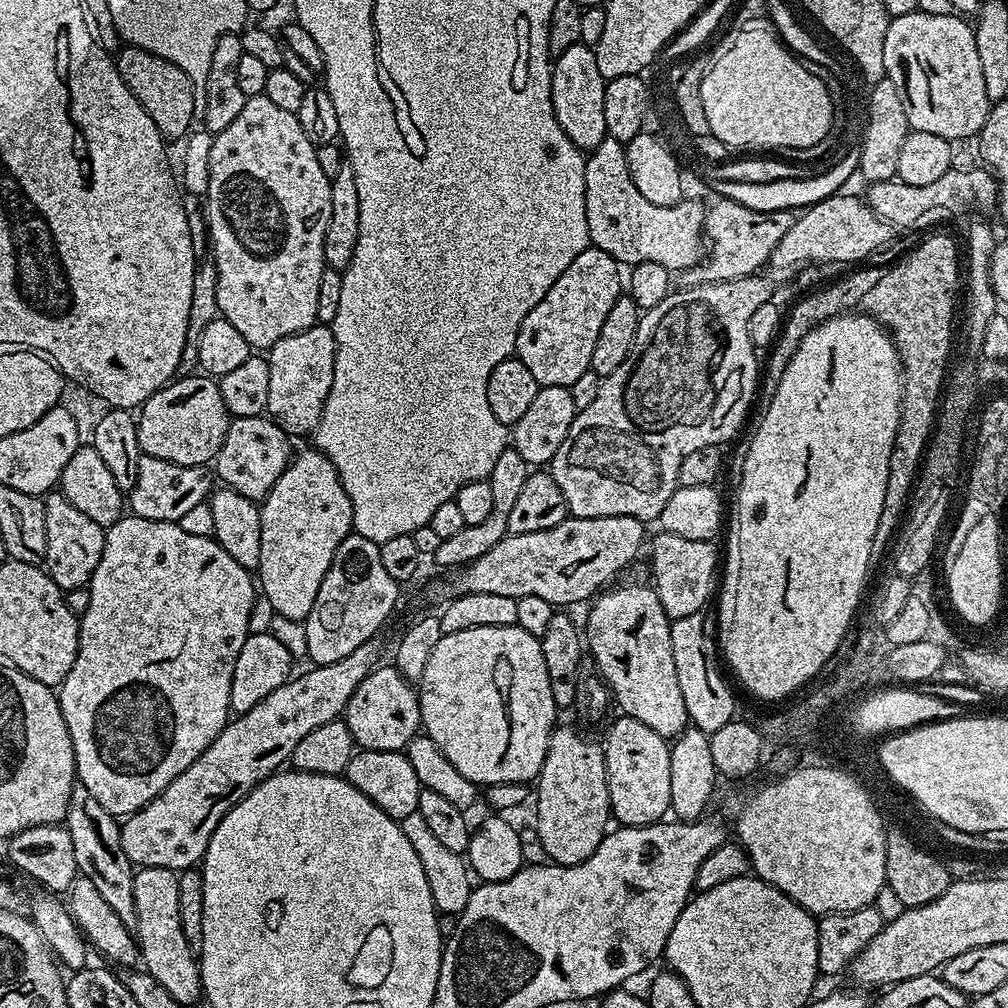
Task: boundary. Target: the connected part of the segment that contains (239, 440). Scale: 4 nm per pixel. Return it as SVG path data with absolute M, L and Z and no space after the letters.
M233 417L214 461L215 475L225 487L234 489L247 500L263 501L274 482L285 472L285 466L292 457L289 443L287 433L273 423L271 417Z

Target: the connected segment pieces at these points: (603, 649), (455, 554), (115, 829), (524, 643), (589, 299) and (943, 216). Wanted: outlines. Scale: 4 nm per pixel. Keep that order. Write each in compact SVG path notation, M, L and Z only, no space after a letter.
M647 583L645 584L624 584L621 588L609 587L607 590L601 591L591 601L590 607L592 609L588 612L588 632L586 628L586 648L587 651L588 648L592 651L592 660L596 663L595 671L607 685L611 699L614 701L614 704L620 707L619 711L630 718L638 718L638 722L646 722L646 726L650 726L650 730L654 730L660 736L675 738L681 736L685 728L689 727L690 721L688 711L686 710L686 702L682 699L682 690L678 687L678 670L674 670L674 646L670 646L672 621L669 620L666 610L662 610L662 602L658 602L658 594L655 587L649 586Z
M510 446L502 450L498 462L494 462L494 470L487 479L490 490L494 490L494 507L491 508L490 515L487 516L486 522L478 522L478 526L465 526L458 530L458 534L454 534L454 538L442 540L434 557L434 563L438 567L455 569L457 566L469 564L474 562L474 558L482 558L486 550L494 550L494 546L502 542L502 538L508 535L510 510L514 507L514 498L522 490L529 471L530 465L524 461L522 454L518 454L516 448Z
M77 781L71 790L70 806L67 808L64 825L73 843L79 873L93 882L102 898L114 910L114 914L134 934L138 926L133 888L136 870L122 847L119 821L112 817L104 806L95 801L93 794L87 790L86 786Z
M517 625L510 626L478 626L470 630L458 630L458 634L441 635L438 646L434 646L434 654L430 654L430 662L426 662L426 670L422 670L422 678L418 681L420 698L420 723L423 735L428 736L450 758L450 763L470 782L477 786L489 786L500 783L525 784L535 781L542 770L542 762L546 758L548 743L553 728L557 727L558 709L554 702L554 694L550 694L550 678L546 675L546 658L542 658L542 646L539 639Z
M589 246L586 250L582 250L582 254L578 254L578 258L574 258L574 262L570 262L570 266L566 266L566 270L558 278L558 282L554 282L554 286L550 286L550 290L546 290L546 298L542 298L542 302L538 302L538 306L534 306L534 310L530 310L530 314L526 314L526 318L522 318L522 326L518 330L514 356L515 359L522 362L522 366L526 366L526 370L530 370L530 374L534 374L534 378L539 382L541 388L546 386L571 388L576 379L582 378L582 374L589 372L592 366L594 346L598 342L598 330L602 330L602 321L605 320L606 314L610 314L614 302L618 302L618 298L622 294L622 272L620 276L620 271L622 271L621 265L610 253L603 252L601 248Z
M954 166L942 178L929 182L926 186L910 186L899 178L883 180L868 184L867 204L872 207L874 214L891 224L893 229L928 228L931 224L940 224L951 216L964 216L971 208L977 208L977 213L988 214L997 207L1000 199L1000 187L996 185L996 177L987 167L960 168Z

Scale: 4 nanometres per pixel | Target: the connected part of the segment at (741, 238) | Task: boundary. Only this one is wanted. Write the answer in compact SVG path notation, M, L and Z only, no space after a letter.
M723 198L715 202L717 204L704 213L706 259L683 273L685 285L730 282L757 275L767 265L770 254L774 254L774 246L778 246L778 242L782 242L782 237L790 231L790 226L794 226L797 217L795 211L786 209L770 210L767 213Z

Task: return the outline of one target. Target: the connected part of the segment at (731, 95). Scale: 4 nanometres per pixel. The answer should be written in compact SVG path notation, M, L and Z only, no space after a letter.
M753 23L751 26L740 26L737 32L732 32L720 45L716 48L716 57L711 57L708 72L702 78L702 106L706 110L706 122L710 122L710 133L721 139L729 149L736 150L736 148L769 148L775 150L782 147L796 147L808 148L814 146L820 140L824 140L833 131L832 125L832 102L831 96L828 93L828 85L822 79L819 80L814 73L813 69L807 63L801 62L792 52L788 50L782 43L780 37L771 27Z

